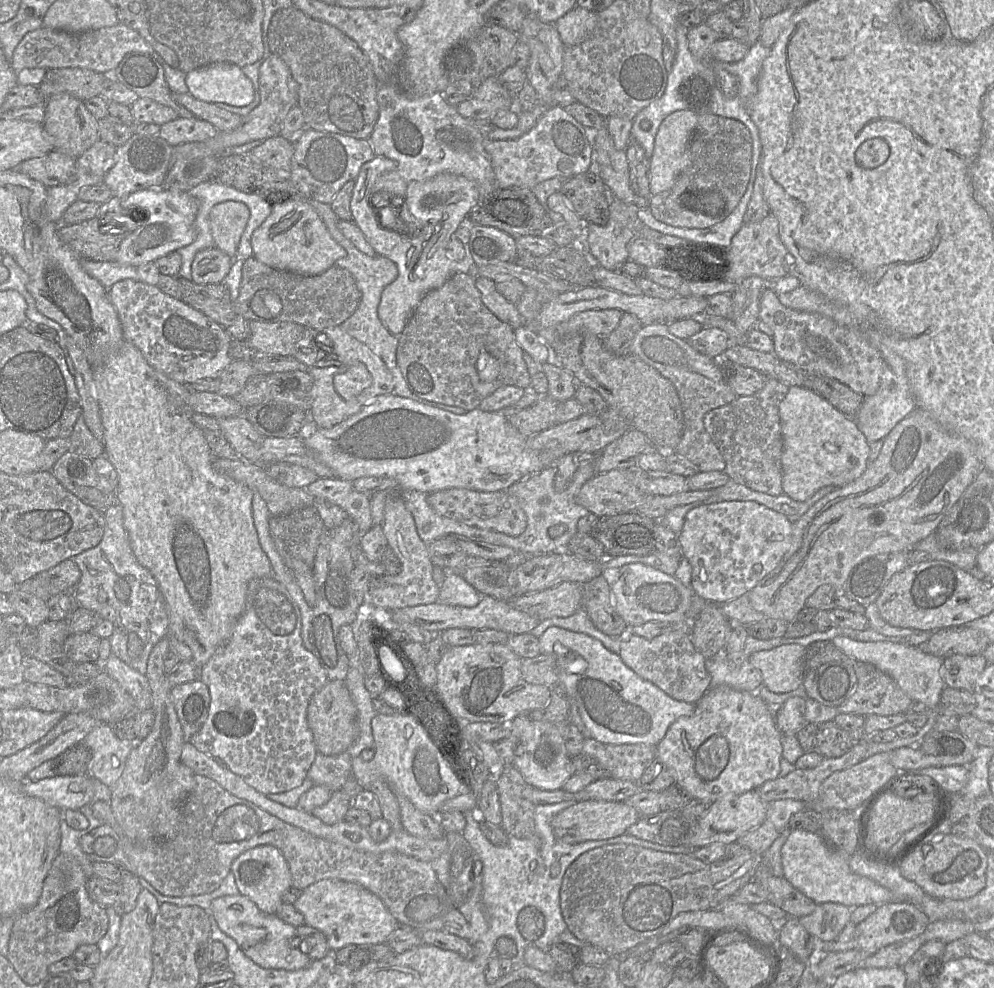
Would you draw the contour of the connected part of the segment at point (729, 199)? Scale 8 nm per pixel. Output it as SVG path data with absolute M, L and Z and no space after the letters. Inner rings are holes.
M700 76L690 77L679 87L680 96L687 103L688 110L693 111L697 116L696 128L689 144L690 161L678 175L672 187L652 195L648 205L655 219L674 227L705 229L723 221L738 205L750 179L752 140L749 130L736 119L711 113L714 89L720 90L714 76L712 82Z

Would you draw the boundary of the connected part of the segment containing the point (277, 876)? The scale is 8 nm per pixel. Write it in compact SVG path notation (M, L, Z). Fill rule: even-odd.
M260 845L240 854L232 863L236 886L241 895L248 897L257 907L267 914L275 914L282 904L282 895L292 886L292 878L288 863L281 851L272 845Z

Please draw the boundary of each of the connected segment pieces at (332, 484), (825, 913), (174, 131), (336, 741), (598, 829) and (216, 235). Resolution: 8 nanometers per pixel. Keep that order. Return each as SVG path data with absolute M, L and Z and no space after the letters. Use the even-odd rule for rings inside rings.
M336 476L317 478L306 490L313 498L341 507L357 524L362 535L371 529L373 522L370 496L356 491L352 481Z
M823 903L807 916L798 918L800 924L813 937L822 942L835 939L851 920L851 909L839 903Z
M197 117L176 119L160 126L159 136L172 147L207 140L217 133L217 129L208 121Z
M328 680L313 694L307 707L307 723L319 753L334 756L353 745L359 735L358 712L345 680Z
M583 800L573 802L567 809L556 815L551 826L557 841L572 845L617 837L626 833L627 829L641 818L639 812L625 801Z
M228 200L214 205L209 224L215 247L235 258L249 217L249 208L242 202Z

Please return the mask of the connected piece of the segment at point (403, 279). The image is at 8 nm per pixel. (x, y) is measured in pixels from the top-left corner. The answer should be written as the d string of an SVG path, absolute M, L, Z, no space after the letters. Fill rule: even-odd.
M375 156L372 160L364 163L355 179L350 202L353 215L352 221L361 229L368 243L378 255L389 258L397 265L398 276L384 288L378 306L379 319L389 332L395 336L399 336L403 332L413 311L429 291L441 287L454 273L461 273L456 272L457 262L450 260L446 255L447 244L451 235L459 226L466 223L470 213L480 205L479 187L476 182L462 175L443 172L427 180L410 181L407 186L404 206L387 207L387 209L402 209L401 213L392 214L394 221L389 212L383 214L384 216L378 215L378 210L372 209L371 188L380 175L397 170L397 166L396 161L383 156ZM418 222L422 222L422 233L418 229L416 230Z

